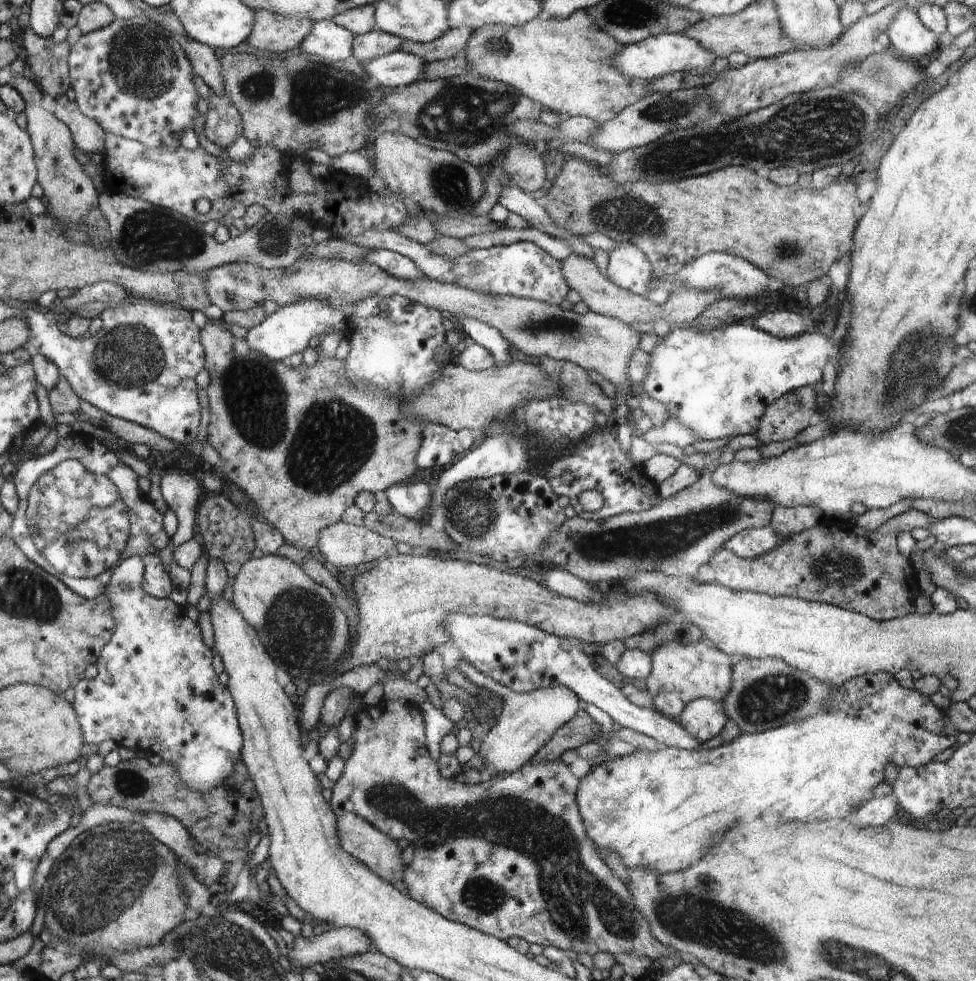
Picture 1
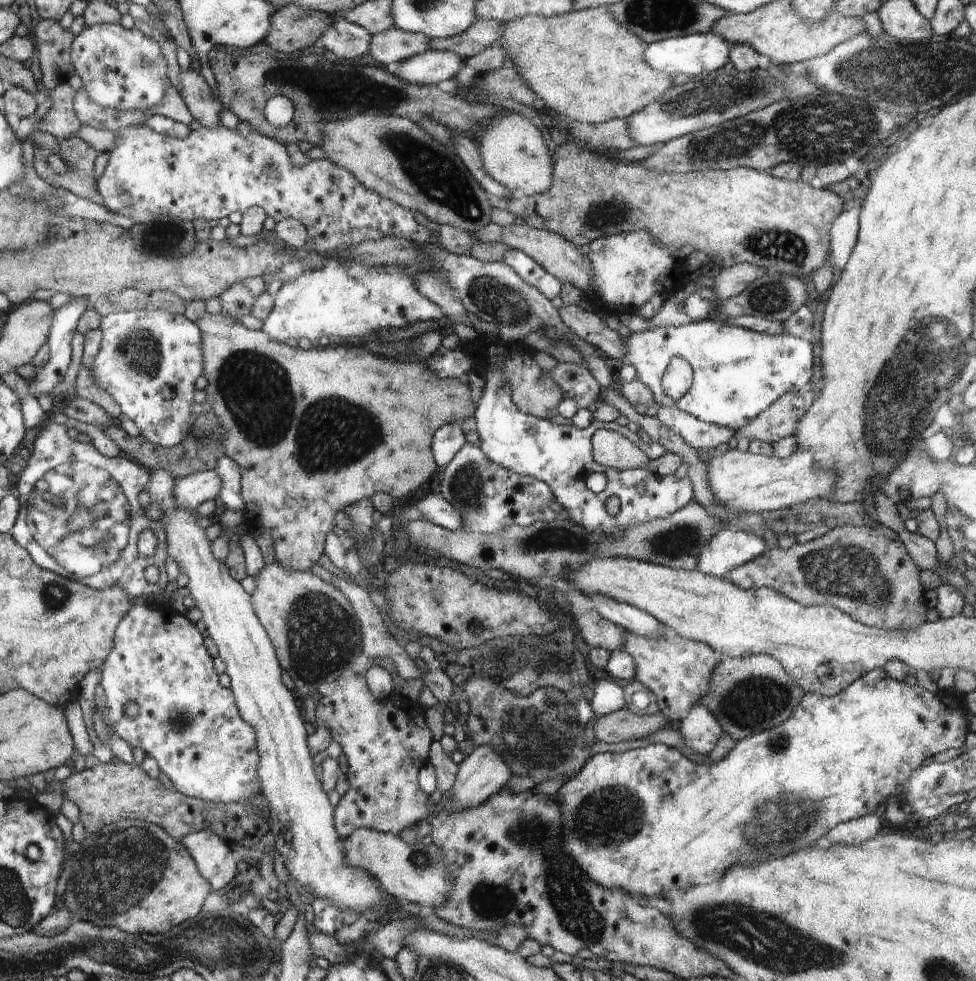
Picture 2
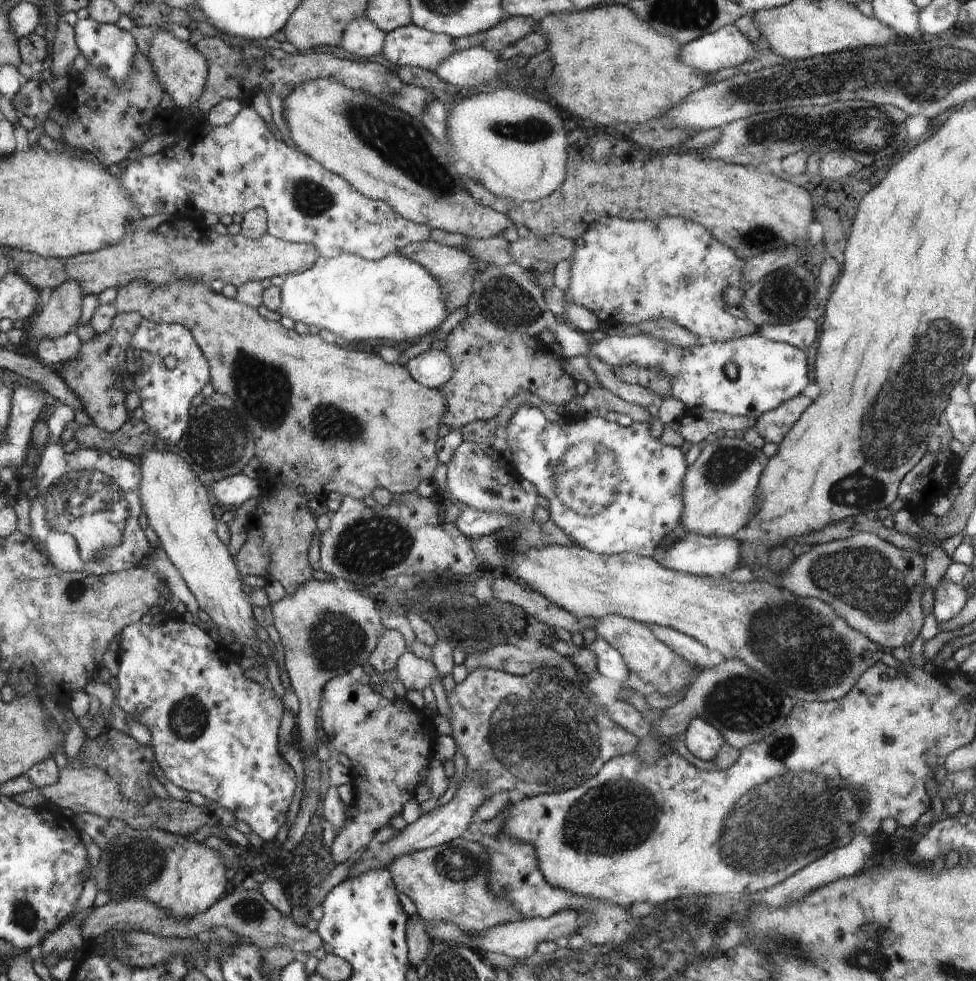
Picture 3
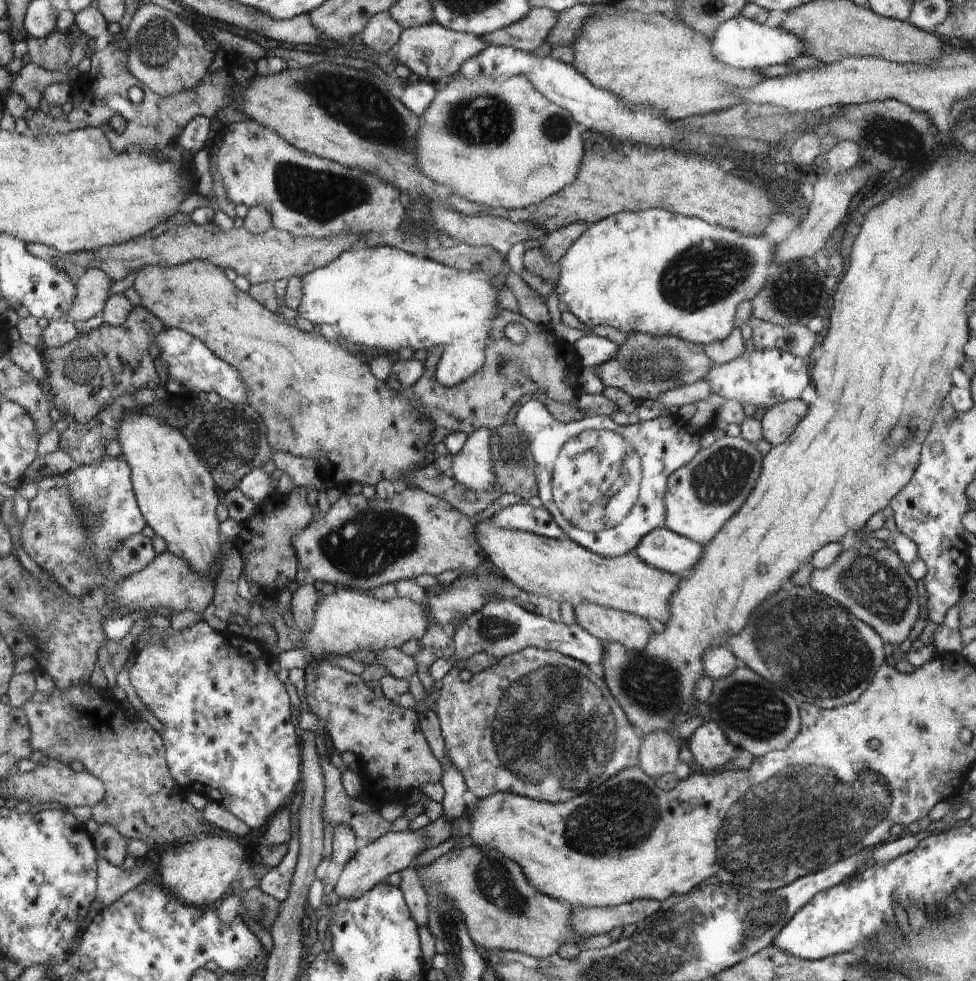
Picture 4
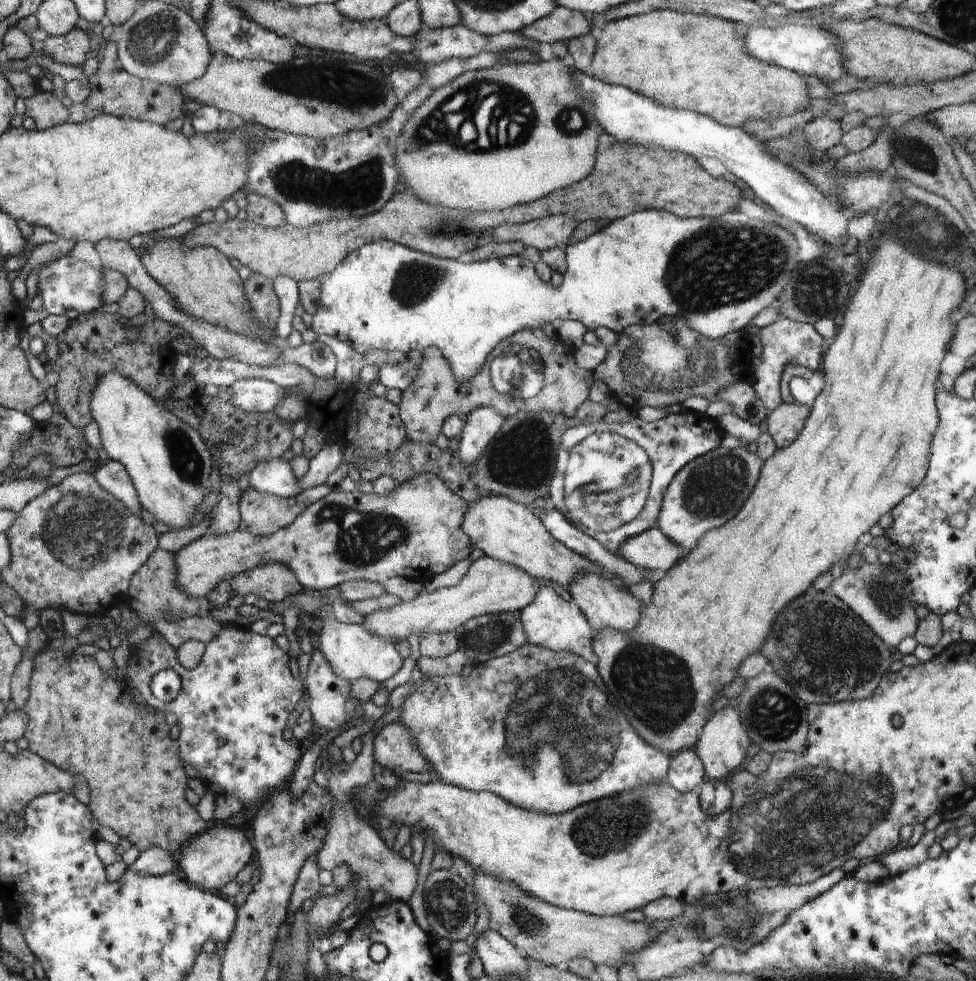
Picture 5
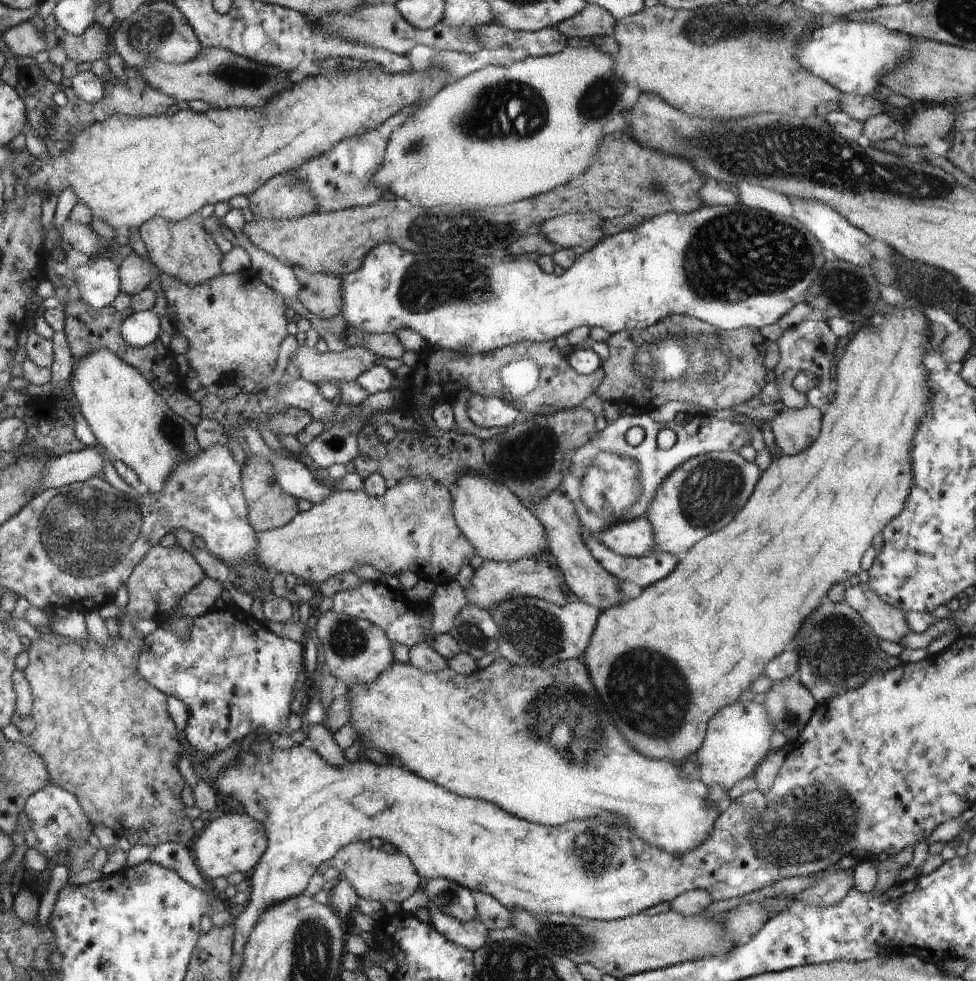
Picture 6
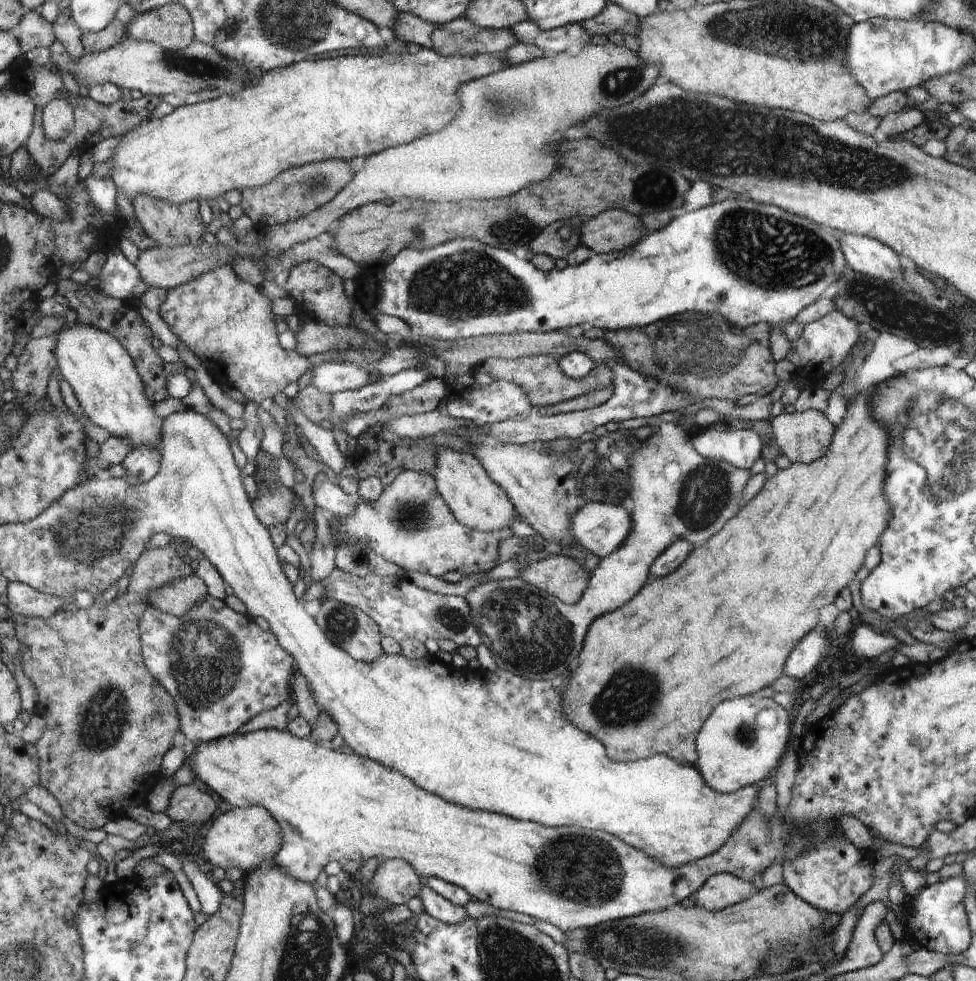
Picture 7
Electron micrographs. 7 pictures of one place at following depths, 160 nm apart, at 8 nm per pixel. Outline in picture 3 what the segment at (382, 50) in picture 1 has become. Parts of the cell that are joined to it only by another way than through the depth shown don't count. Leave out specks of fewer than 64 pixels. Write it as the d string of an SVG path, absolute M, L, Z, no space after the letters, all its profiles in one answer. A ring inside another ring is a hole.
M412 22L387 32L383 46L385 58L398 68L418 66L430 71L439 67L456 50L458 48L451 36L426 30Z

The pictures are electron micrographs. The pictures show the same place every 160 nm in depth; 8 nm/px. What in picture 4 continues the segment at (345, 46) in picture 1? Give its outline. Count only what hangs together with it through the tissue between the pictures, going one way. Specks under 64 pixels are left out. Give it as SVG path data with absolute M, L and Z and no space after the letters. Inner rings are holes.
M382 11L368 22L359 36L363 46L374 50L374 54L382 54L399 41L402 29L388 11Z

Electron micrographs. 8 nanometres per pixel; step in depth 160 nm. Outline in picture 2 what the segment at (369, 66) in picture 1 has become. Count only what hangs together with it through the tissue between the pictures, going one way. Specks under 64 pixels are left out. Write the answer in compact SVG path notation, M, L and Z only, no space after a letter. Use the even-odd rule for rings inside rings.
M432 49L403 61L396 76L417 85L438 85L454 79L465 67L463 60L466 59L455 52Z

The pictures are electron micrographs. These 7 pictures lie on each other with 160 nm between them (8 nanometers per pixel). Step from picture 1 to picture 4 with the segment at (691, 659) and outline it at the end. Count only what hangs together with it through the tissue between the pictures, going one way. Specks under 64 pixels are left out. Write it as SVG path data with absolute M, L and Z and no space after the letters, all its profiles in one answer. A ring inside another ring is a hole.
M584 601L574 609L576 622L605 643L619 642L633 651L642 651L654 634L652 623L629 612Z

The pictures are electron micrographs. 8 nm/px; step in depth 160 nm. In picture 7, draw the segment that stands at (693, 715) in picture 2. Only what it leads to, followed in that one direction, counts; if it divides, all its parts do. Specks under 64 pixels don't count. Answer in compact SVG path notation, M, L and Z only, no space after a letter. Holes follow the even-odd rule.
M758 694L724 700L712 710L712 716L708 716L695 738L698 760L694 766L707 785L719 793L733 793L754 785L776 771L786 748L793 743L792 721L793 713L772 698Z

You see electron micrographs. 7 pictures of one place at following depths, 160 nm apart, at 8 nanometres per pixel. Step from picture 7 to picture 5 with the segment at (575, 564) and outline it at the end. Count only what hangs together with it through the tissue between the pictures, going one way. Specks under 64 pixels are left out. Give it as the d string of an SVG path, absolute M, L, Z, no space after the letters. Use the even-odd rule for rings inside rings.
M484 555L472 561L469 570L457 586L437 589L433 593L423 592L411 602L402 602L390 610L367 614L362 625L369 631L383 636L383 640L393 640L394 637L404 640L412 633L422 634L423 630L452 632L474 617L522 611L536 600L539 586L540 580L533 578L524 569Z

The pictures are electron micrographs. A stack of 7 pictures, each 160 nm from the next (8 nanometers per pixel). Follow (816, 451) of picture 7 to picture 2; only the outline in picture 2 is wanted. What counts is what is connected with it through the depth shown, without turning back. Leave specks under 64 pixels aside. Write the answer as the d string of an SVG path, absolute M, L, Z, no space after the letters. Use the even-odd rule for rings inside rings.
M811 387L800 392L787 392L754 420L739 428L735 437L738 440L746 437L749 441L758 439L772 445L786 436L792 436L798 421L808 412L815 399L816 392Z

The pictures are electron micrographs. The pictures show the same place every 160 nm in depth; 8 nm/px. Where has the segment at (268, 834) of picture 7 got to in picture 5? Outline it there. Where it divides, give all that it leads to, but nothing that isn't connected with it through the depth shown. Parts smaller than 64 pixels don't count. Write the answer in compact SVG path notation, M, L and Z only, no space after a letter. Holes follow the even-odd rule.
M214 826L200 836L195 836L184 848L182 858L178 860L178 873L184 874L194 884L199 884L209 891L218 891L226 882L234 880L234 877L252 860L252 844L242 834L242 830L232 826Z

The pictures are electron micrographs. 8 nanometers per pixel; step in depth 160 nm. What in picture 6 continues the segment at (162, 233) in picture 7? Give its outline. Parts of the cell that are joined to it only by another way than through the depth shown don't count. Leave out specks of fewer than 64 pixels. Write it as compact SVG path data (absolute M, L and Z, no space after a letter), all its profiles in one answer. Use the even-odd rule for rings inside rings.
M199 212L192 213L179 221L169 221L164 217L152 217L139 226L141 238L148 250L148 258L160 274L166 273L185 283L200 284L222 273L220 262L222 251L216 245L215 235L202 228Z

